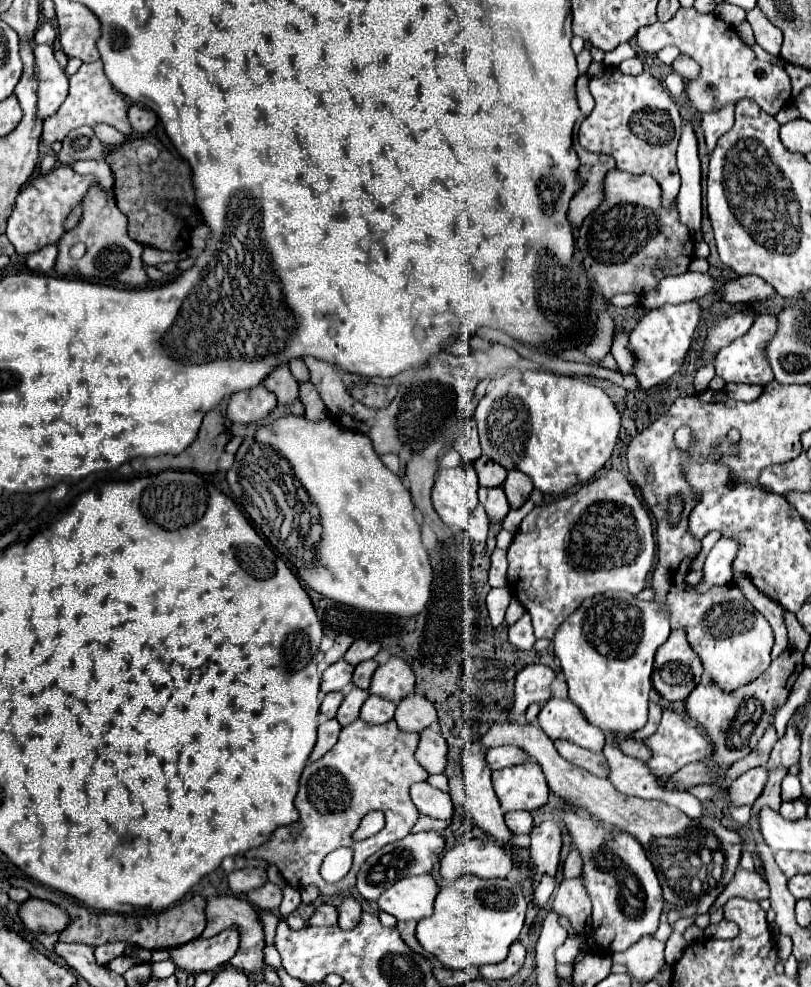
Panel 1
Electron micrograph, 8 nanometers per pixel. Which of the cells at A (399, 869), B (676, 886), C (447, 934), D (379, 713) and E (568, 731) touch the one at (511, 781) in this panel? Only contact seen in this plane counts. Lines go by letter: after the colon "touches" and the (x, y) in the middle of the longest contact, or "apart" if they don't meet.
A: apart
B: touches (542, 772)
C: apart
D: apart
E: apart

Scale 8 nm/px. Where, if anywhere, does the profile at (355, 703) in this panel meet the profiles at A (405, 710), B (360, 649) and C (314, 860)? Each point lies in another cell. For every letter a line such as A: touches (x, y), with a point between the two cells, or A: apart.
A: apart
B: apart
C: touches (351, 722)

